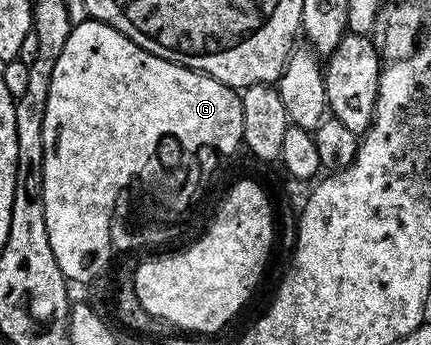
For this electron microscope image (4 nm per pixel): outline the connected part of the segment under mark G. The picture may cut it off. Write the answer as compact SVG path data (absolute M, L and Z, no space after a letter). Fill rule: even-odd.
M85 20L71 25L68 44L64 44L64 52L60 52L60 60L56 60L56 68L52 68L52 84L48 88L48 108L44 112L44 224L48 228L48 244L52 244L52 256L56 256L56 264L60 264L60 272L71 282L90 282L110 262L112 245L109 236L109 226L116 217L116 207L119 200L115 197L118 187L146 162L154 150L159 135L176 134L187 144L209 143L214 152L234 154L243 145L242 129L244 116L242 115L242 99L237 89L225 86L220 80L209 78L198 70L189 66L181 66L175 62L164 60L160 56L152 56L144 48L140 48L128 36L124 36L116 28L103 22Z

